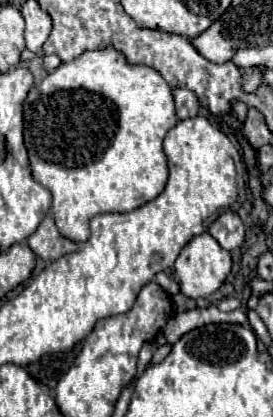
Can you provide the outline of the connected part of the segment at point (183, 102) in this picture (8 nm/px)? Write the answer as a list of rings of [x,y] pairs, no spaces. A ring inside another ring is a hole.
[[[175,88],[173,92],[175,96],[175,108],[177,108],[177,116],[183,120],[183,118],[193,118],[197,116],[197,110],[199,110],[199,102],[197,102],[197,96],[187,90],[187,88]]]

